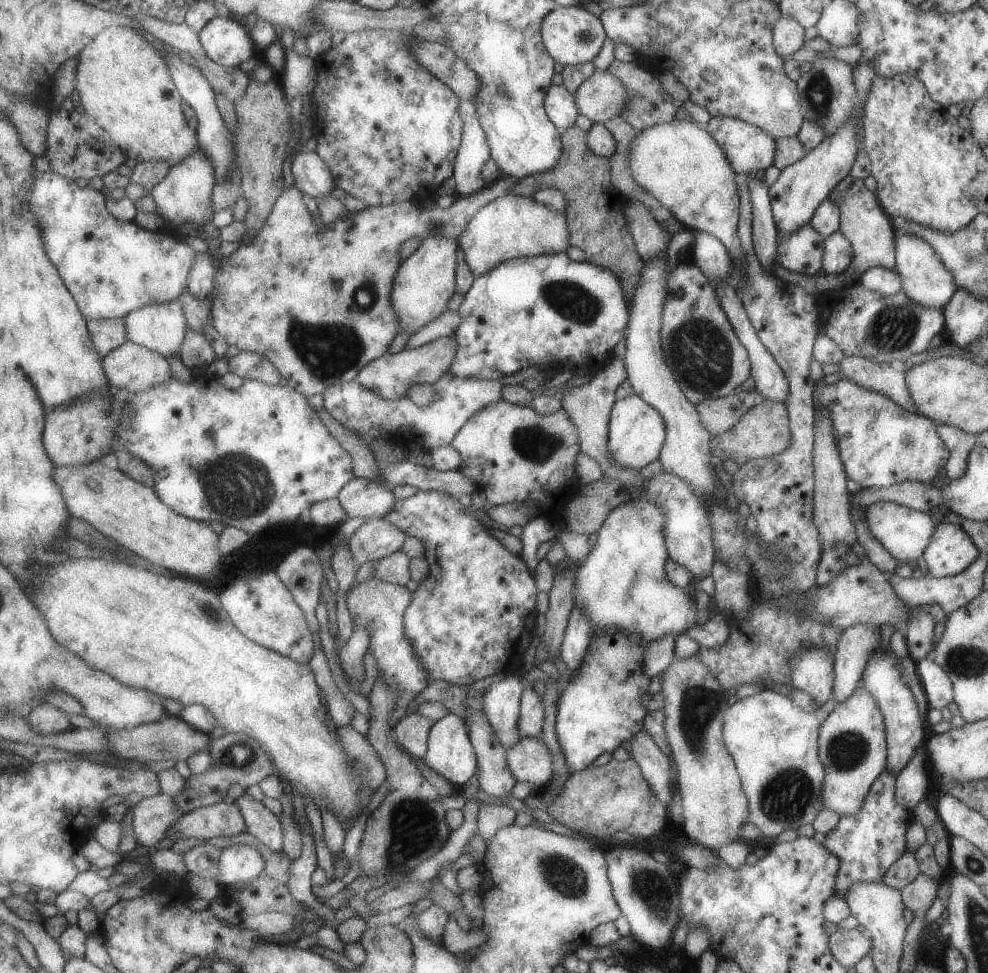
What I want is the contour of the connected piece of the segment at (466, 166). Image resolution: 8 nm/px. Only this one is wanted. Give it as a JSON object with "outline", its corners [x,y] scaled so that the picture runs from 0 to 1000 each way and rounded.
{"outline":[[[470,101],[467,104],[467,116],[471,125],[471,139],[460,182],[463,186],[463,200],[473,202],[496,189],[491,184],[490,174],[499,161],[499,154],[484,108]]]}

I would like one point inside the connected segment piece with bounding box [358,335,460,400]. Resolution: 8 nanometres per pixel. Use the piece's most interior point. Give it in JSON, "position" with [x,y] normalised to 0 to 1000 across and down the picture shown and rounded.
{"position":[398,386]}

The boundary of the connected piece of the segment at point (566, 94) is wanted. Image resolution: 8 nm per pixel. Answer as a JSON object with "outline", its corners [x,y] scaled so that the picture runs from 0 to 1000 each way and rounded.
{"outline":[[[559,87],[554,101],[554,114],[569,136],[584,129],[588,118],[582,97],[573,87]]]}

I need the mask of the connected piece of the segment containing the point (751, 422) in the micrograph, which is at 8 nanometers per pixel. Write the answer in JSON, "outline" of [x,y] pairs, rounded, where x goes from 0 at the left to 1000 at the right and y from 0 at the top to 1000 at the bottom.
{"outline":[[[774,410],[772,414],[758,419],[745,438],[720,450],[720,466],[724,473],[744,473],[748,478],[759,472],[782,470],[790,466],[801,453],[799,425],[796,416],[789,412]]]}

